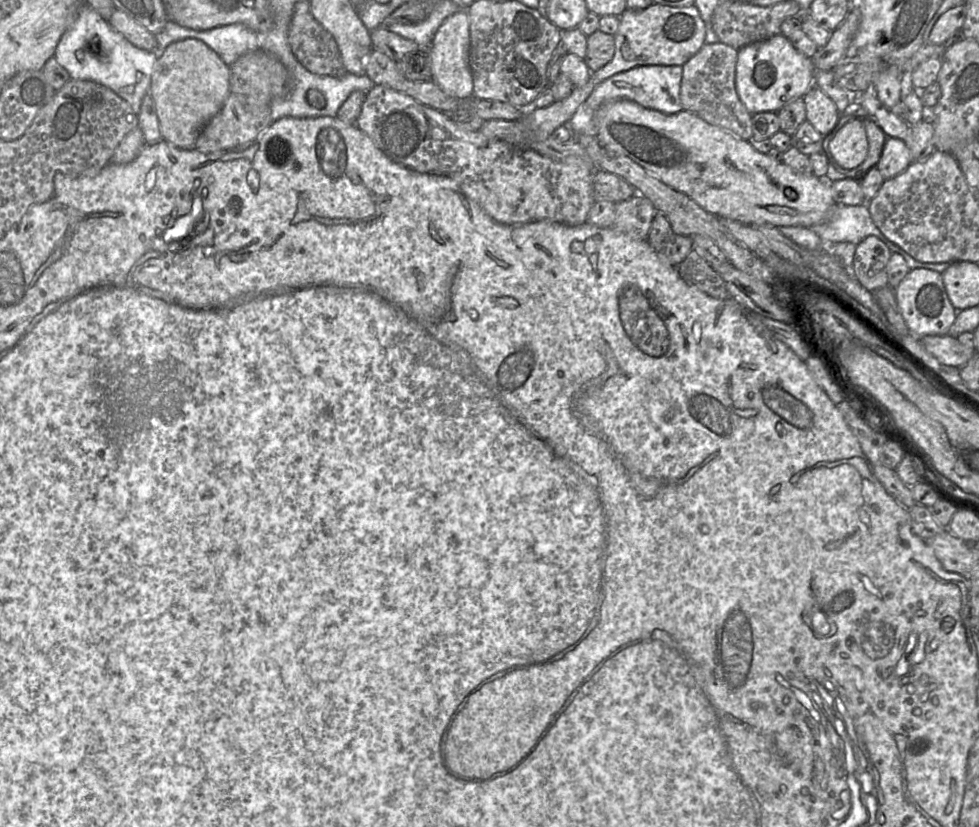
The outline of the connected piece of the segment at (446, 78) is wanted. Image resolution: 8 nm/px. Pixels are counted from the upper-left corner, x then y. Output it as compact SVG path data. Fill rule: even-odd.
M467 10L447 17L428 47L432 62L432 80L448 96L465 100L473 97L473 77L469 65L470 31Z

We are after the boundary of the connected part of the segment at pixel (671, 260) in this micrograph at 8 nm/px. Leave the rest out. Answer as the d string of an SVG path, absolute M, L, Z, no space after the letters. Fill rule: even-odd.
M657 212L647 238L651 247L669 264L678 266L692 250L693 238L676 234L667 217Z

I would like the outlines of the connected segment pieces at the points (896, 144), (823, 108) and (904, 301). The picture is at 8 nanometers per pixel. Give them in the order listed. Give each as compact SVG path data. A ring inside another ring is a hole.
M888 137L877 168L884 180L888 180L904 172L912 162L906 143L899 138Z
M813 85L803 96L806 120L824 137L832 132L838 121L840 111L835 103L817 86Z
M910 269L895 288L895 298L910 333L919 339L927 335L947 335L957 315L945 290L942 273L934 270Z

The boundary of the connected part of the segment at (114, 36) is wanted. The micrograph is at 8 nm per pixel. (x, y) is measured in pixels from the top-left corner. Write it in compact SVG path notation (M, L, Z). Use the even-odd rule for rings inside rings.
M83 3L74 22L59 40L53 58L68 71L71 79L89 80L110 88L125 100L137 115L143 98L150 94L151 75L159 56L154 51L146 51L134 46L121 33L114 30L94 8Z

